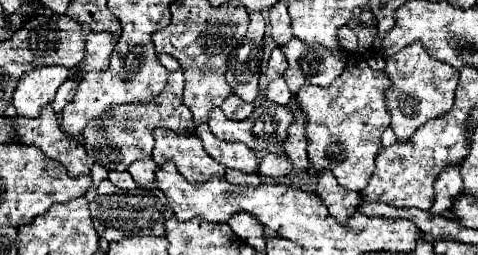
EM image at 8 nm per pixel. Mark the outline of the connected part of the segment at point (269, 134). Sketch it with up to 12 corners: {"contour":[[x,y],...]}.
{"contour":[[271,100],[243,120],[211,110],[211,132],[253,150],[283,144],[293,114]]}

